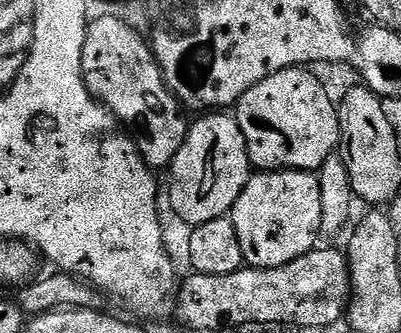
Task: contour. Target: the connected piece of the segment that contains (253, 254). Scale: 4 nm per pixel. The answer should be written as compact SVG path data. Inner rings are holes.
M261 171L252 174L245 189L241 189L241 197L237 197L229 218L233 221L233 229L237 229L237 241L241 245L243 262L246 266L257 269L273 269L281 265L289 265L289 261L297 261L297 257L316 250L317 244L320 242L320 240L318 241L321 239L321 185L319 184L319 176L314 171Z

